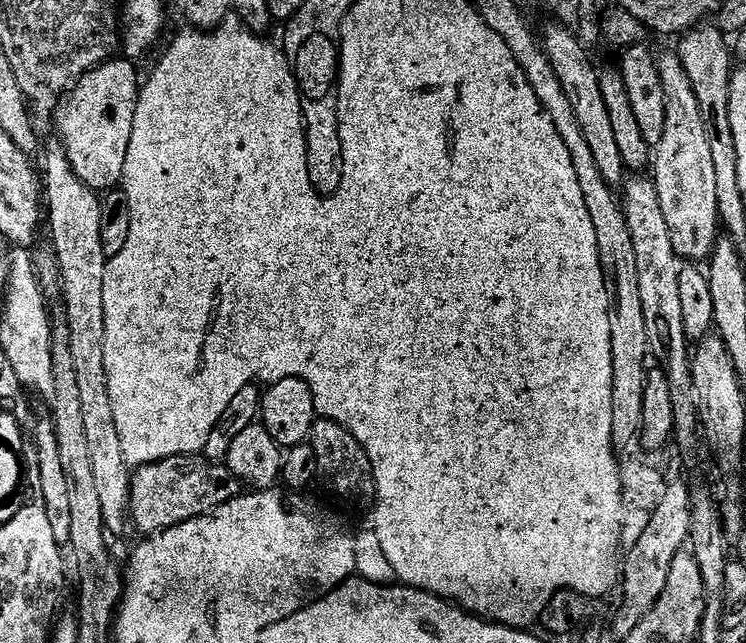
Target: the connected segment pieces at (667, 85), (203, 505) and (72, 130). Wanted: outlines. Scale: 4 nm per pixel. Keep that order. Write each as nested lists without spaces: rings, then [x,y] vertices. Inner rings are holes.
[[[675,51],[660,52],[656,57],[656,65],[658,78],[662,78],[662,94],[666,94],[666,130],[662,134],[662,142],[654,148],[654,179],[658,202],[662,202],[666,226],[670,226],[670,242],[674,242],[674,250],[680,255],[681,261],[704,262],[716,249],[716,241],[722,232],[710,142],[706,142],[706,130],[702,123],[702,114],[698,110],[698,98],[694,98],[694,86],[690,86],[690,78],[686,78],[686,70],[682,70],[679,55]]]
[[[171,456],[156,464],[135,469],[132,477],[132,501],[130,520],[140,534],[155,534],[190,518],[204,516],[228,500],[241,495],[242,485],[238,477],[223,463],[211,463],[195,456]]]
[[[113,58],[99,64],[93,72],[87,72],[70,93],[68,105],[60,112],[56,124],[60,127],[58,139],[64,145],[64,153],[74,166],[74,174],[86,182],[97,194],[115,189],[123,181],[126,166],[126,150],[130,150],[130,133],[134,130],[134,114],[138,106],[142,76],[136,73],[137,65],[127,58]]]

